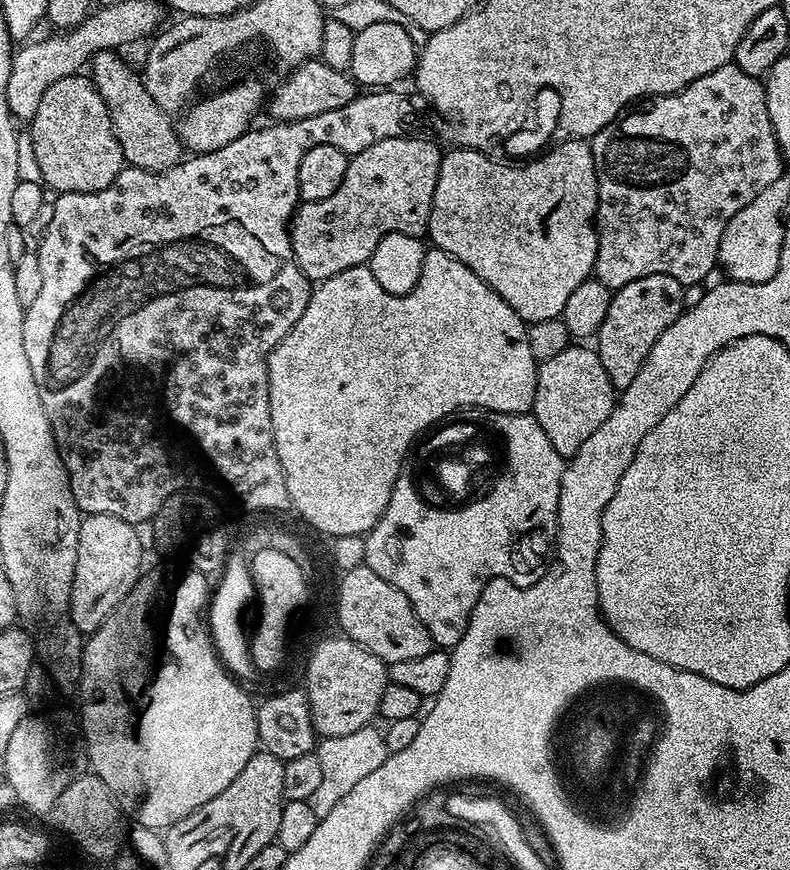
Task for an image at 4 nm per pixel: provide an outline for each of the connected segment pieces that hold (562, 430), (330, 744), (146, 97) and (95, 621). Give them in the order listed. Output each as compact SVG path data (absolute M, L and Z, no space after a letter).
M570 346L554 354L554 358L539 361L531 415L546 430L546 438L554 442L554 450L560 456L571 458L582 450L582 442L610 418L617 399L617 389L612 387L610 374L606 374L606 366L602 366L595 347Z
M376 726L354 730L354 734L323 737L314 751L318 762L322 762L322 782L307 801L317 817L330 814L330 810L334 810L334 806L338 806L338 802L342 802L342 798L346 798L346 794L350 794L350 790L354 790L354 786L366 778L366 774L378 770L378 766L382 766L390 754L384 741L384 732L376 729Z
M116 50L94 53L90 61L91 82L110 114L125 161L147 172L164 172L180 163L186 149L162 106L158 106L150 90L146 90L143 75L137 69L135 72L120 56L123 55Z
M114 514L85 515L81 519L78 530L78 562L74 562L74 582L70 594L72 624L76 629L82 634L98 631L131 597L142 579L140 567L144 564L144 556L146 556L146 549L142 546L142 542L138 542L136 525L126 522L122 518L114 518Z

